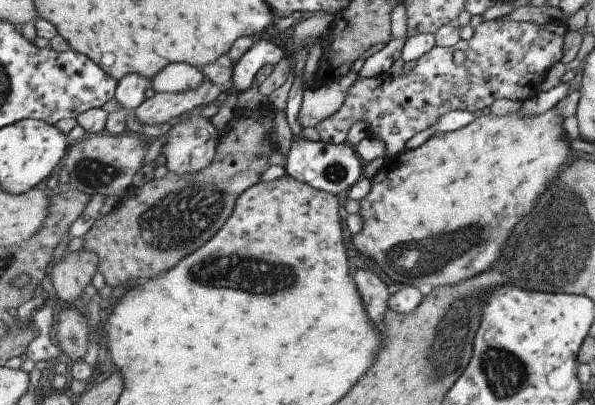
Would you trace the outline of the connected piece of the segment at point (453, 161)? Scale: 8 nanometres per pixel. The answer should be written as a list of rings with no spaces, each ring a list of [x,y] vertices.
[[[553,107],[532,117],[531,115],[521,115],[519,109],[515,113],[507,113],[503,117],[489,113],[477,117],[470,125],[453,132],[440,132],[433,135],[426,143],[423,143],[419,148],[406,150],[399,156],[388,157],[385,164],[385,171],[381,171],[374,181],[374,187],[370,195],[367,195],[361,203],[359,214],[363,218],[364,227],[359,233],[351,238],[353,248],[359,253],[363,253],[368,258],[374,260],[383,268],[383,272],[388,281],[394,287],[411,284],[417,287],[423,287],[427,290],[433,290],[438,287],[451,286],[461,284],[463,281],[468,281],[477,274],[484,273],[492,266],[495,266],[502,257],[502,252],[505,250],[505,243],[511,237],[513,227],[527,215],[533,211],[533,205],[537,203],[539,195],[547,189],[547,185],[557,179],[561,165],[565,165],[567,161],[571,161],[570,144],[568,143],[566,131],[566,122]]]

